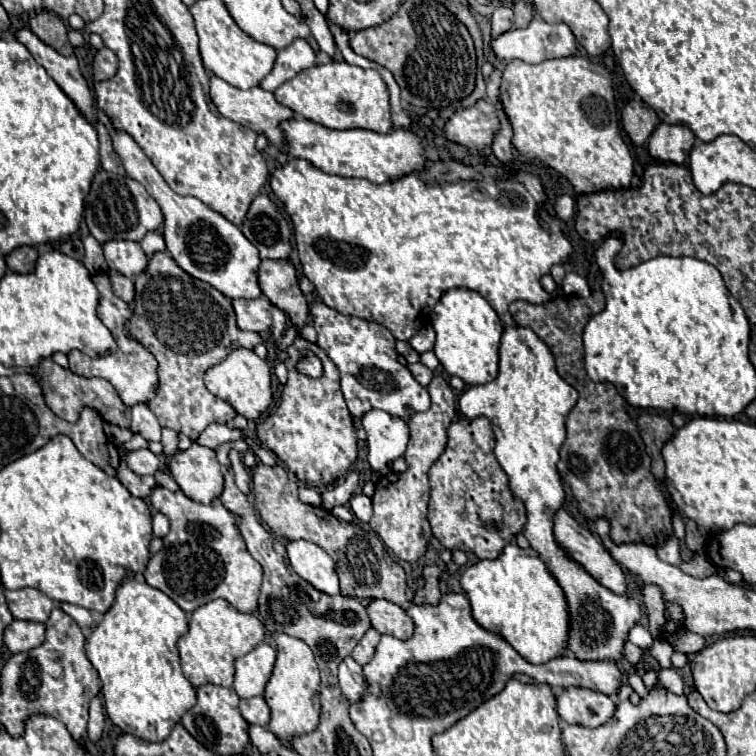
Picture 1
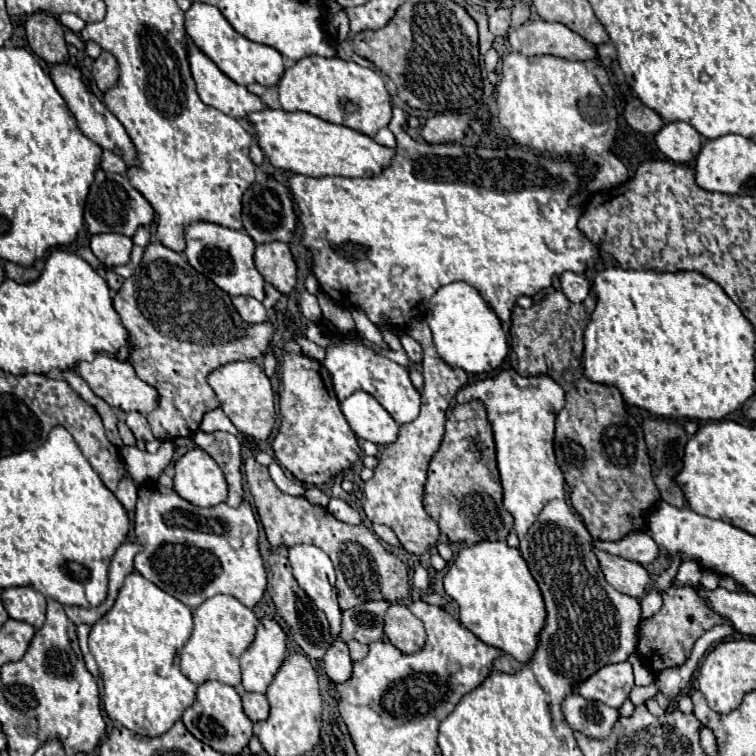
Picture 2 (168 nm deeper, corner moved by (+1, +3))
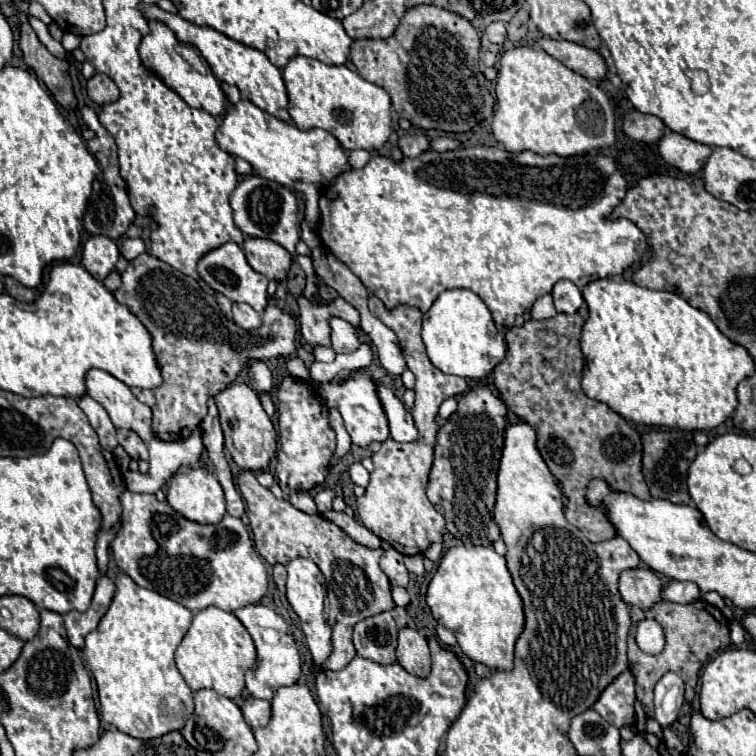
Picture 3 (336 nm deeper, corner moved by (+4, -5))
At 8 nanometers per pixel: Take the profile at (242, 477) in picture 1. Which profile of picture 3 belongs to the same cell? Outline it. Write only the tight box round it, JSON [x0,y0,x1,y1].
[111,490,267,612]

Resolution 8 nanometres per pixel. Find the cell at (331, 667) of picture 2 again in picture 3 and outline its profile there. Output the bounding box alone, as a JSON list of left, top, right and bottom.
[285,558,333,668]

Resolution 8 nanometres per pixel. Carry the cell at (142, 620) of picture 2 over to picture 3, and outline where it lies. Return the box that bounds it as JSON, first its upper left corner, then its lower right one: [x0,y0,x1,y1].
[83,576,193,740]

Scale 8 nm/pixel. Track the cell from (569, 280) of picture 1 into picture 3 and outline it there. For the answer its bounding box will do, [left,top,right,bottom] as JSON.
[551,280,583,314]

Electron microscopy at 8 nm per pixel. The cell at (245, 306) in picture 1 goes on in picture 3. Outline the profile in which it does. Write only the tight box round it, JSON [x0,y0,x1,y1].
[233,304,261,330]

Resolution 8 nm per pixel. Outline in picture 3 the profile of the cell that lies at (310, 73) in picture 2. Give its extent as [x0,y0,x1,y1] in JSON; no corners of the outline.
[283,56,391,150]

